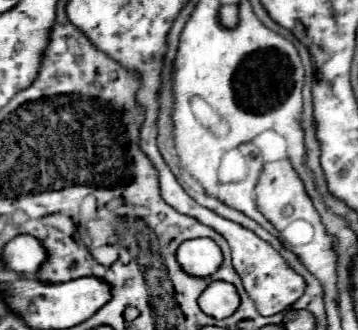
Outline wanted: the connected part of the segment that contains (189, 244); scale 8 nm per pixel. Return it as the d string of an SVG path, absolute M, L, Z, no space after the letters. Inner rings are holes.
M211 238L185 240L177 248L175 258L183 272L187 272L189 276L197 276L197 278L211 276L213 272L219 270L223 262L223 254Z

